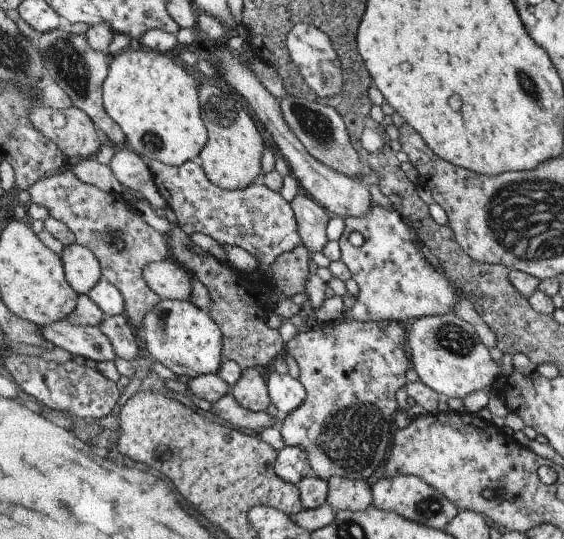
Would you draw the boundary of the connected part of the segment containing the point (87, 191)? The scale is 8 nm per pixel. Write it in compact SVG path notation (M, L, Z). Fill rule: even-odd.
M69 169L41 178L27 190L31 202L48 209L49 216L61 220L74 233L75 242L88 247L99 260L102 278L110 281L125 300L124 315L134 328L141 328L143 316L161 299L146 284L143 270L154 261L167 258L169 246L166 236L154 230L132 209L123 195L100 190L86 184Z

